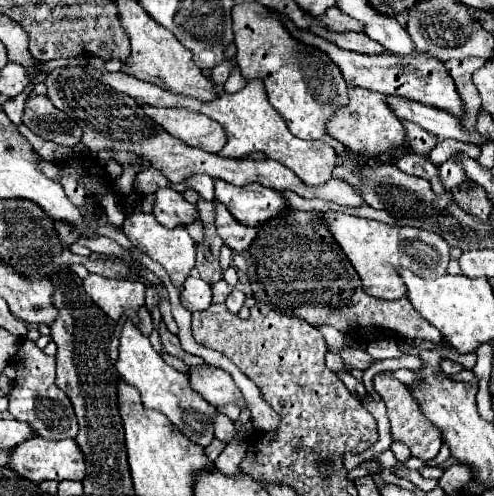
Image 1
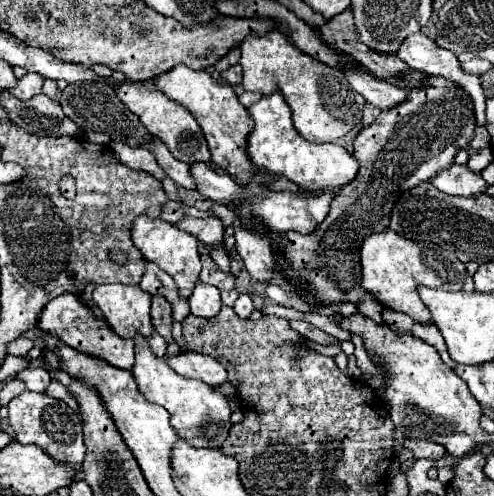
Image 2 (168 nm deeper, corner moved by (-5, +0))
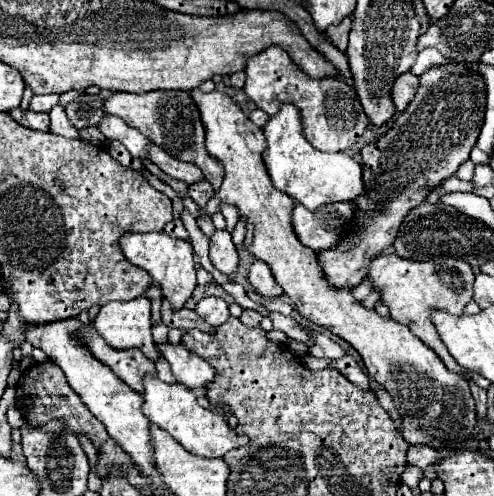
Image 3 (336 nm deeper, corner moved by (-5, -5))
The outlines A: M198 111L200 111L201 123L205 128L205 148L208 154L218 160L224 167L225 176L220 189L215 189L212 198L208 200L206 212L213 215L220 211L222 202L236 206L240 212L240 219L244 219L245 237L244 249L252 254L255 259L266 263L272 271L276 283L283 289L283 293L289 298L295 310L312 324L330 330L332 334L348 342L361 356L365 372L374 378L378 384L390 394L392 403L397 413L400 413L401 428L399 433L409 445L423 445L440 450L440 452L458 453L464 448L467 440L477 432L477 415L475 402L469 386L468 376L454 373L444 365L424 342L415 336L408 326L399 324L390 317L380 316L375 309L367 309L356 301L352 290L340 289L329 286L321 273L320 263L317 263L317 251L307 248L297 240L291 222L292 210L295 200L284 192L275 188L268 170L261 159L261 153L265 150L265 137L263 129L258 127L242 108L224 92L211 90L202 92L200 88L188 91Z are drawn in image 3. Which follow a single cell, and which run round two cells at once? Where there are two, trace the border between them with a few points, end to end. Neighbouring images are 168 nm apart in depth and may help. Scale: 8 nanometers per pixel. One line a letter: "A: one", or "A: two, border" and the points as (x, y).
A: one

